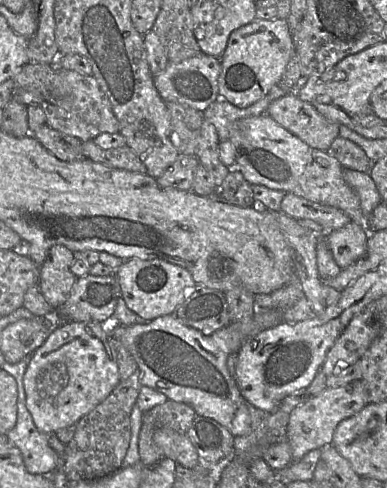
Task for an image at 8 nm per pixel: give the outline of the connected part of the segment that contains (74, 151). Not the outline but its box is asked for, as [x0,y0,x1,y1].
[30,124,86,162]

